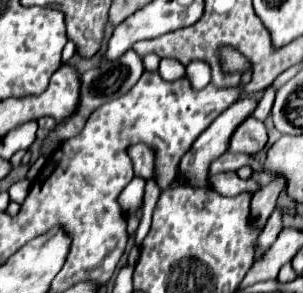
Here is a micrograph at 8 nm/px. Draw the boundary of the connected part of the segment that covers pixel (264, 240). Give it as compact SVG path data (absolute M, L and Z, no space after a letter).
M274 210L272 216L268 218L268 222L266 222L266 226L264 226L262 234L260 234L260 238L258 238L256 258L262 256L264 250L270 248L270 244L274 244L274 240L276 240L278 234L280 234L280 230L282 230L282 212L280 212L280 210Z

